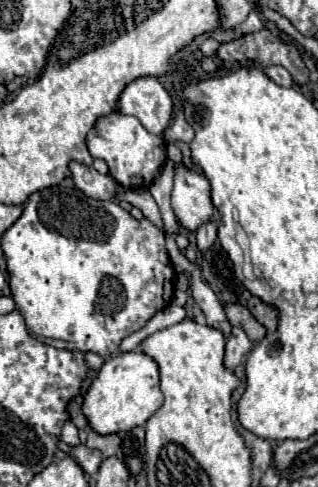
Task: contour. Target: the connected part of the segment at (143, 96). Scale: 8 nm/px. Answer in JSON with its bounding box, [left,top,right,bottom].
[117,76,173,134]

